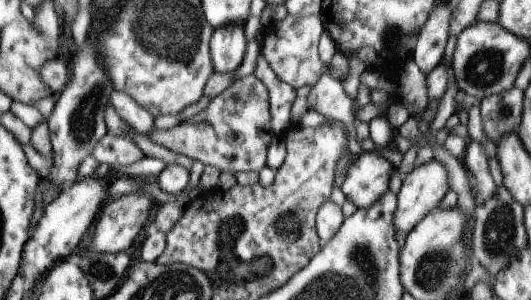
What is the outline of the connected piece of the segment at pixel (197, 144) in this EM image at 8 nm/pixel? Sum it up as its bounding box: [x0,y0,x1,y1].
[147,75,273,172]

